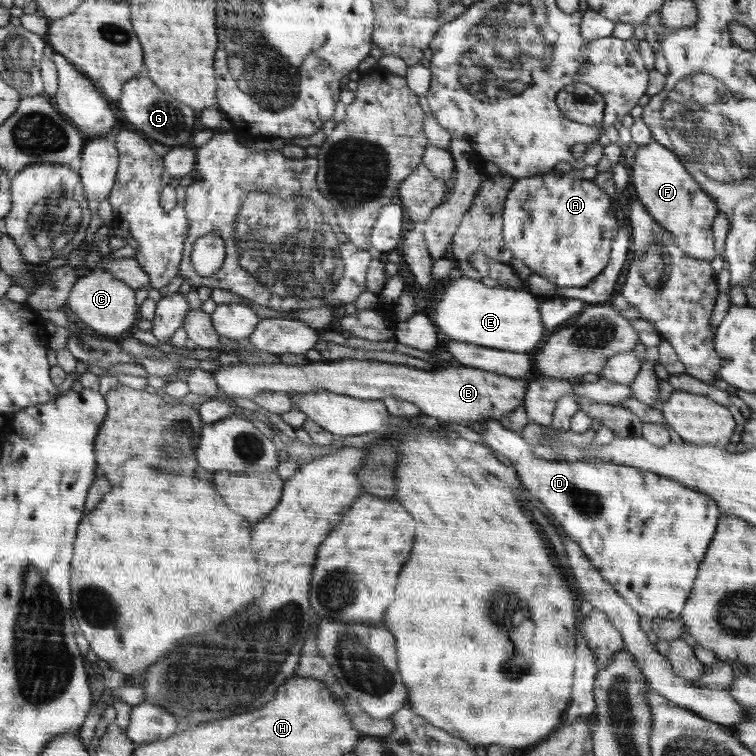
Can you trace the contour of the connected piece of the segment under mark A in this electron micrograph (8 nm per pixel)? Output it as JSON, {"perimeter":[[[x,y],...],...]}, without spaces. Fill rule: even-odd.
{"perimeter":[[[577,172],[549,173],[516,180],[502,210],[502,237],[513,256],[522,260],[533,273],[546,277],[560,287],[583,287],[602,273],[618,231],[616,208],[610,195],[593,180],[584,180]]]}

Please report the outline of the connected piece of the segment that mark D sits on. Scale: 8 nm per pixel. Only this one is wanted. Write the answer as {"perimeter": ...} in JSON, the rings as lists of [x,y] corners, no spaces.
{"perimeter":[[[482,419],[484,445],[500,452],[512,462],[522,485],[537,497],[574,542],[580,545],[590,563],[604,580],[626,599],[639,614],[655,619],[680,618],[686,600],[694,588],[698,566],[704,560],[710,541],[716,533],[718,504],[710,496],[688,487],[677,479],[641,467],[604,460],[549,461],[537,457],[522,434],[502,426],[498,419]]]}

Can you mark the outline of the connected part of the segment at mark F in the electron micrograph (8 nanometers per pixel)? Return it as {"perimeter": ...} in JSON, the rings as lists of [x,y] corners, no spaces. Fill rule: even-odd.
{"perimeter":[[[651,140],[648,144],[640,145],[633,157],[635,161],[633,169],[635,170],[630,175],[630,182],[634,194],[638,196],[638,201],[656,222],[659,222],[665,230],[672,234],[678,248],[682,249],[684,253],[697,259],[712,261],[717,255],[717,252],[714,251],[713,222],[714,218],[721,214],[714,200],[692,180],[692,176],[682,166],[680,158],[676,156],[676,152],[672,154],[670,149],[662,143]]]}

